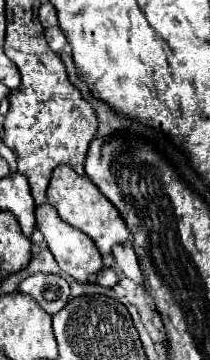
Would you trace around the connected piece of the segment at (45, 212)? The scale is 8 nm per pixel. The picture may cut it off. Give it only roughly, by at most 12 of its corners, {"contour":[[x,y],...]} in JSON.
{"contour":[[52,204],[36,208],[38,230],[62,272],[78,282],[102,268],[82,230]]}

